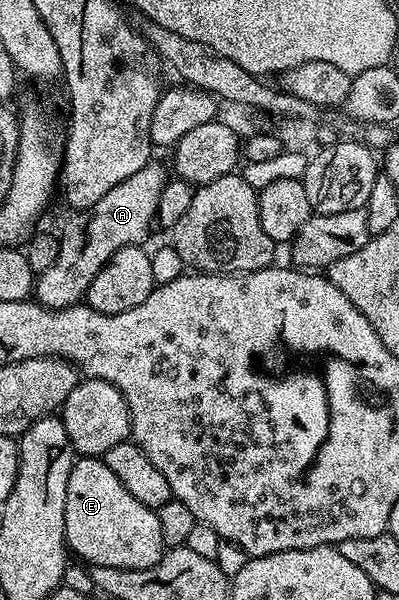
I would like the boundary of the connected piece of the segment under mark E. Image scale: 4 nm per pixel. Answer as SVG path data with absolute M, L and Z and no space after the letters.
M80 457L72 464L72 468L70 469L70 481L66 481L66 521L64 522L64 540L68 543L69 552L71 552L77 560L83 561L88 565L106 565L114 569L150 569L162 556L164 556L166 550L164 538L162 537L162 525L158 525L156 511L153 510L153 508L142 505L142 501L137 501L137 499L127 491L126 485L122 485L122 481L118 481L118 477L114 477L114 473L110 473L110 469L105 465L103 458L100 457Z

